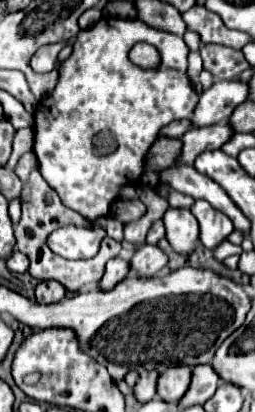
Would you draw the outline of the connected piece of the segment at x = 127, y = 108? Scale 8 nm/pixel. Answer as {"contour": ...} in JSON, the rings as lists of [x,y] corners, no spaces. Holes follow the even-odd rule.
{"contour":[[[103,17],[101,21],[97,21],[95,25],[91,25],[89,29],[79,31],[77,41],[75,41],[75,45],[73,45],[71,57],[69,57],[67,61],[63,61],[63,63],[57,63],[57,67],[59,67],[59,81],[57,81],[57,87],[53,89],[53,93],[51,93],[49,97],[41,99],[41,101],[37,103],[37,109],[35,109],[35,127],[33,127],[33,131],[35,131],[35,145],[33,145],[33,151],[35,151],[35,155],[37,155],[39,171],[41,171],[43,179],[45,179],[45,181],[49,183],[49,187],[61,197],[61,203],[63,203],[65,207],[77,211],[79,215],[83,215],[83,217],[89,221],[89,227],[75,227],[75,225],[69,225],[69,227],[62,227],[55,230],[55,233],[51,233],[51,237],[47,239],[47,245],[49,245],[57,255],[61,255],[61,257],[65,257],[65,259],[91,259],[93,255],[97,255],[99,245],[101,245],[101,241],[103,241],[105,235],[107,235],[105,229],[97,225],[97,219],[103,219],[103,217],[109,215],[111,203],[113,203],[115,199],[119,199],[121,187],[139,183],[141,175],[145,173],[145,157],[147,157],[147,151],[151,149],[151,145],[153,145],[153,141],[157,139],[159,131],[161,131],[165,125],[169,125],[171,121],[187,119],[187,117],[193,115],[193,109],[197,107],[199,95],[195,93],[195,89],[193,89],[193,85],[191,85],[191,81],[189,81],[189,77],[187,77],[187,53],[189,53],[189,49],[187,49],[187,45],[185,45],[185,41],[183,41],[181,37],[177,37],[177,35],[171,35],[171,33],[165,33],[165,31],[151,29],[151,27],[147,27],[145,23],[141,23],[141,21],[137,21],[137,19]],[[139,41],[147,41],[149,45],[153,45],[153,47],[159,51],[161,63],[159,63],[155,69],[141,69],[141,67],[137,67],[137,65],[133,65],[133,63],[129,61],[129,49],[131,49],[135,43],[139,43]]]}

